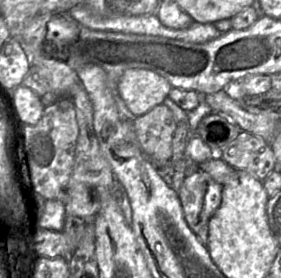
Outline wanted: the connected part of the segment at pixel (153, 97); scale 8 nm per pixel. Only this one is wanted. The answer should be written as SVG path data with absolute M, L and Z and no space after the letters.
M129 69L120 77L115 92L130 112L139 117L163 104L171 89L171 84L153 71Z

